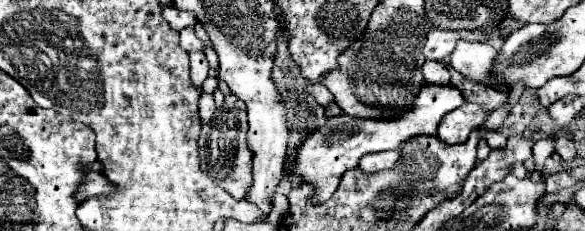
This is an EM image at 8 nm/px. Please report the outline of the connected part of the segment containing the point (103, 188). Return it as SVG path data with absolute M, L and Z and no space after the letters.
M90 172L86 180L82 182L82 188L78 188L78 200L94 198L94 196L108 196L114 192L114 184L98 172Z

